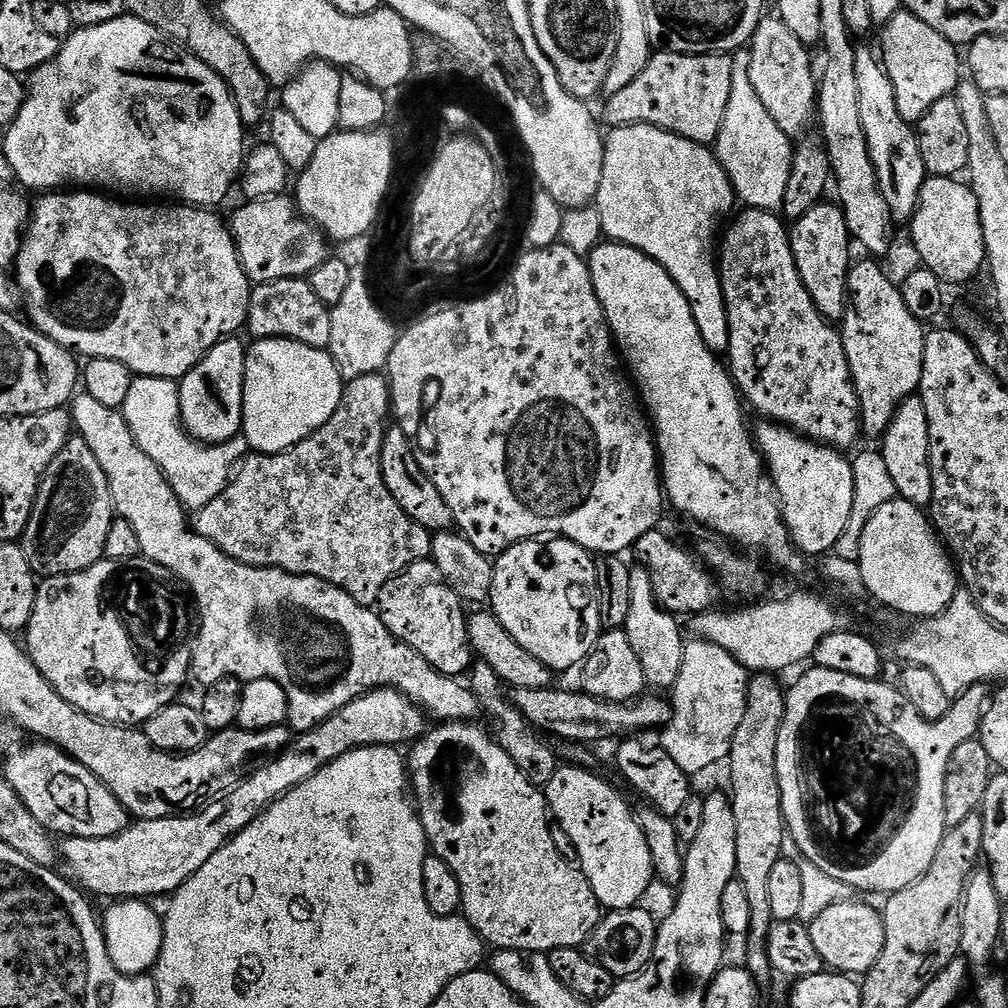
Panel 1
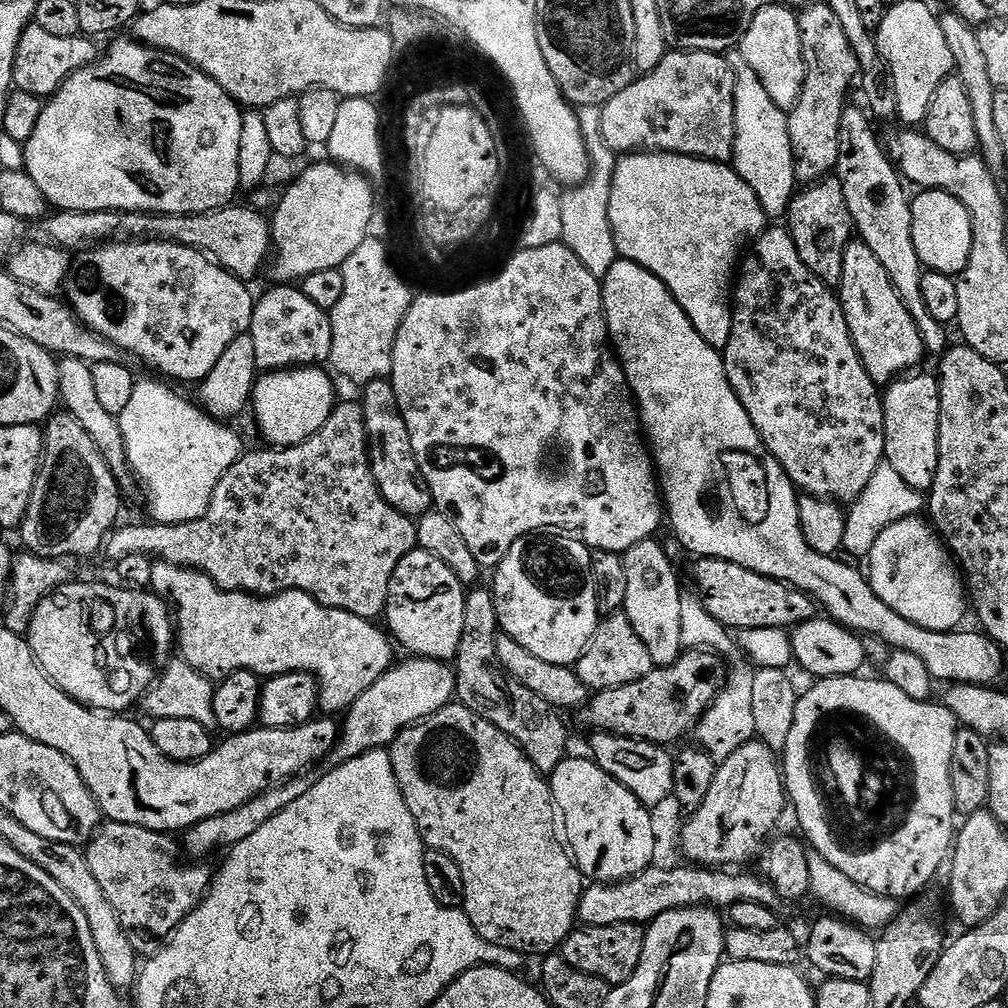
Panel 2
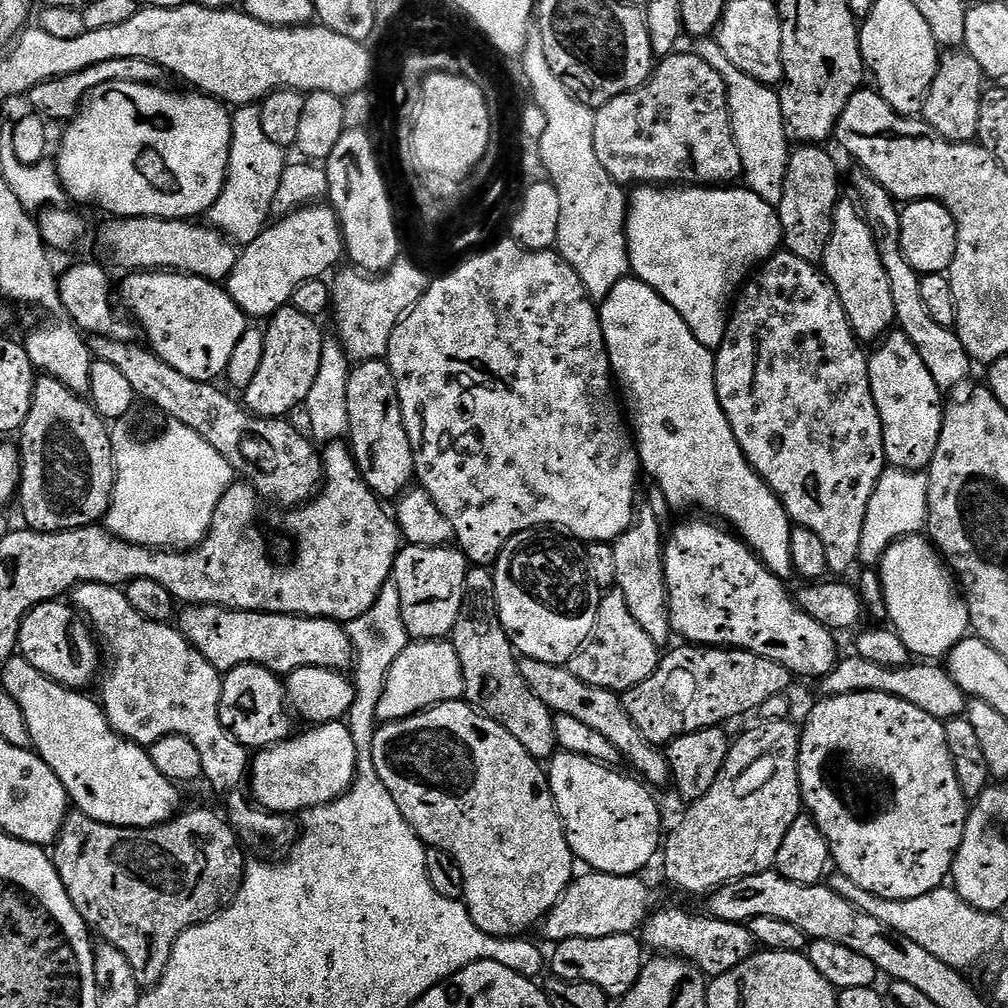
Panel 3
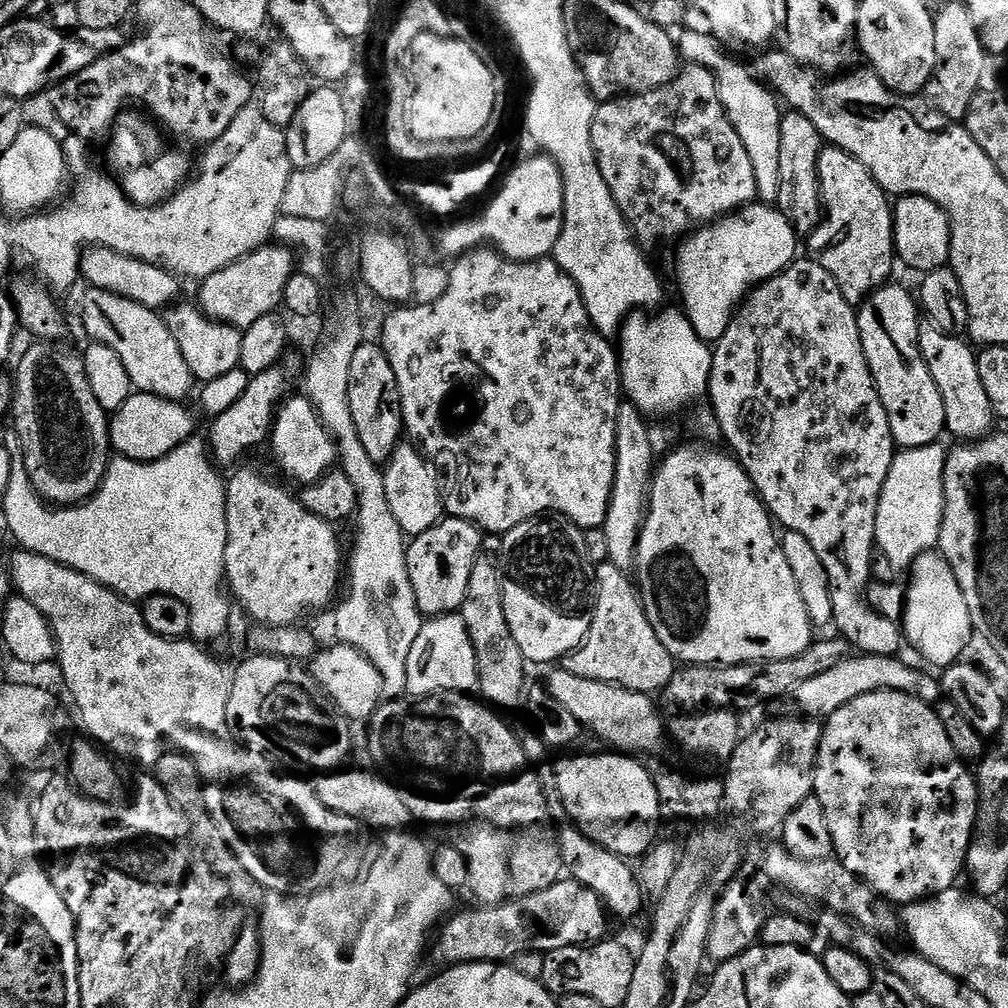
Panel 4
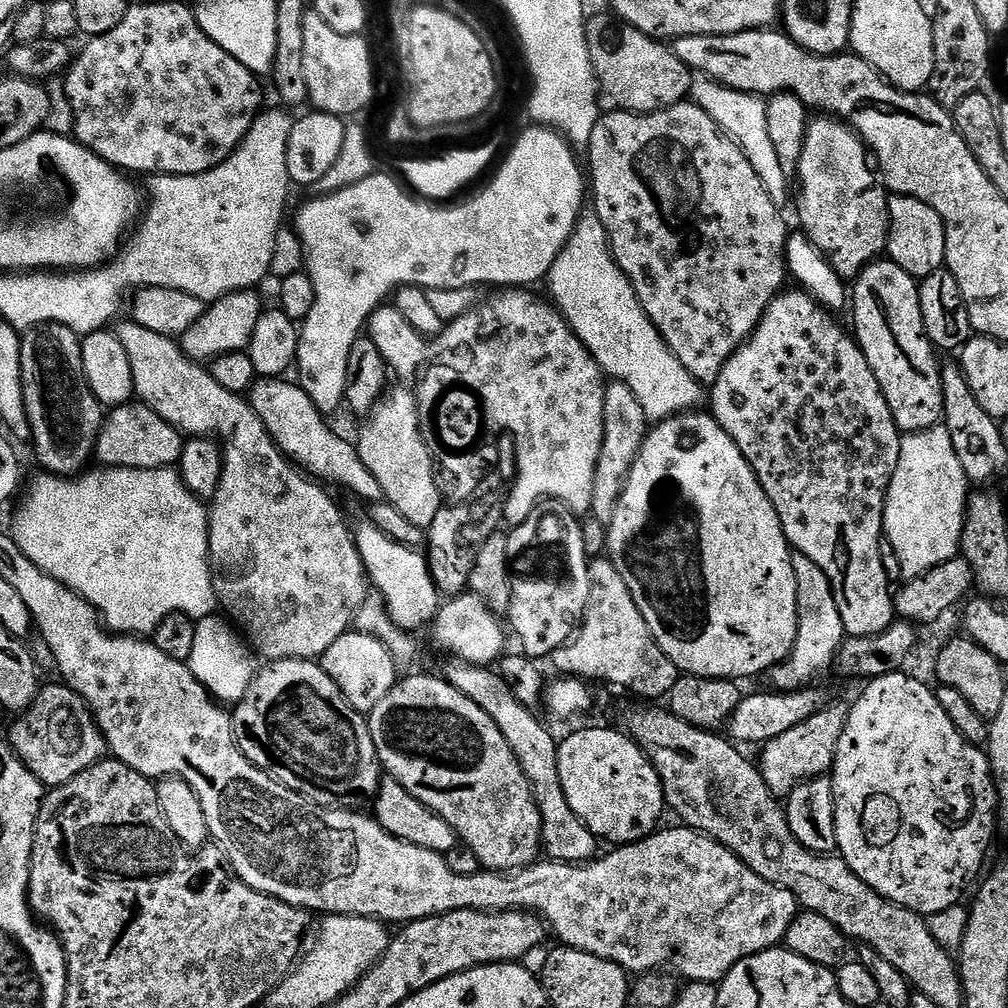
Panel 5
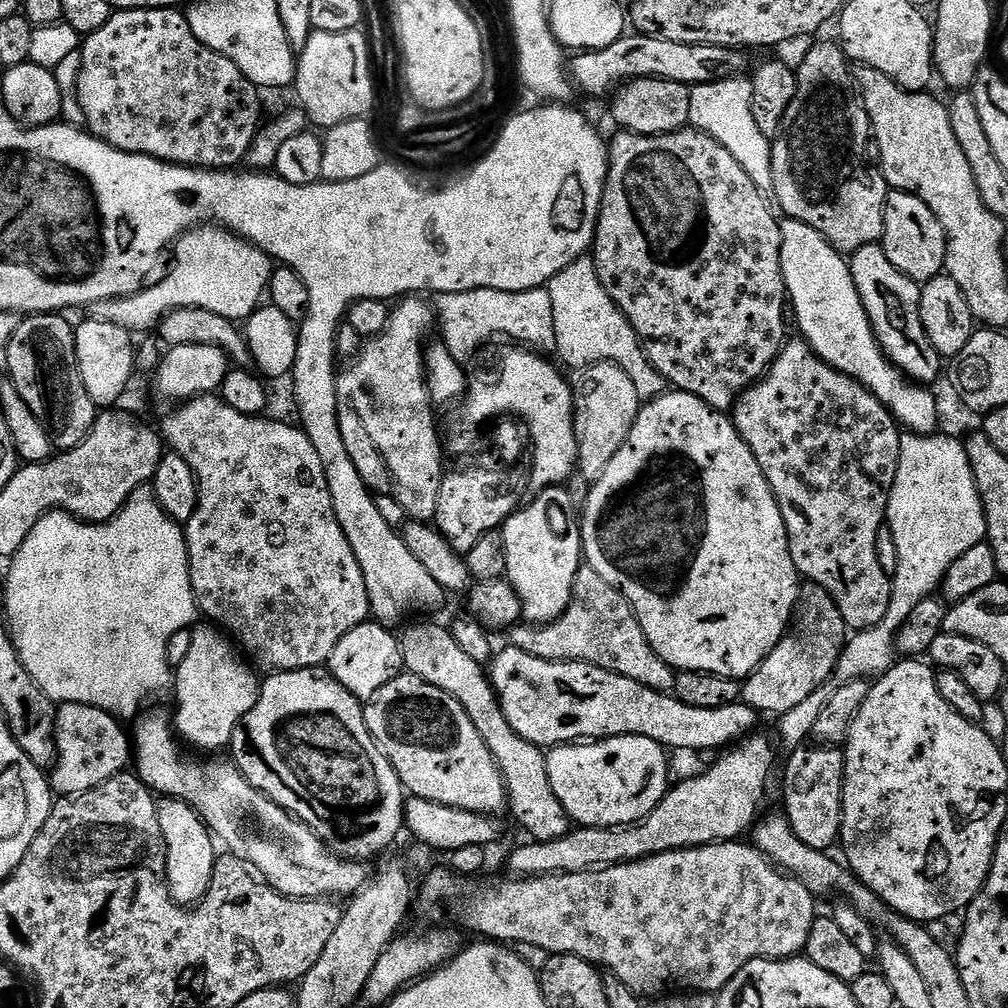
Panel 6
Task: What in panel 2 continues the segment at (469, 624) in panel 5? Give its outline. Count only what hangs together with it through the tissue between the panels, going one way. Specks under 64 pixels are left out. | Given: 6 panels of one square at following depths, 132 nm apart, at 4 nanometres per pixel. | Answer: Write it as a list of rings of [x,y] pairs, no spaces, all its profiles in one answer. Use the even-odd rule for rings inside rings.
[[[408,658],[405,664],[393,663],[388,673],[378,678],[378,682],[374,682],[374,686],[370,686],[370,690],[366,690],[366,694],[362,694],[362,698],[355,700],[347,709],[340,737],[328,755],[327,767],[337,768],[339,764],[373,752],[375,748],[387,749],[402,730],[419,724],[453,703],[455,694],[456,673],[451,663],[419,658]]]

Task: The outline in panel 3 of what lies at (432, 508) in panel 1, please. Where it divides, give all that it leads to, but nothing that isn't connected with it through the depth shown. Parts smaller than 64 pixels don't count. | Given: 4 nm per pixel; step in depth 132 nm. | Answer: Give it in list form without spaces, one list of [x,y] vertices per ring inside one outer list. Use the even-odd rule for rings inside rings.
[[[385,359],[359,361],[347,387],[350,446],[364,480],[381,499],[397,499],[416,480],[416,455],[410,446],[398,402],[397,383]]]

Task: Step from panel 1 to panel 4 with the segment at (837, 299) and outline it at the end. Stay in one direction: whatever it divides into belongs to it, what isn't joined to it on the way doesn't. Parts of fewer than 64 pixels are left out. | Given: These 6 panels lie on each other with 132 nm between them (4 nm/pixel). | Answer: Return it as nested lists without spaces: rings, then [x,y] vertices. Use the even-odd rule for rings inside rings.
[[[785,111],[780,118],[778,130],[778,174],[780,175],[780,213],[790,222],[797,237],[807,238],[820,225],[822,219],[822,201],[820,199],[820,175],[818,158],[826,146],[818,134],[818,126],[801,112]]]

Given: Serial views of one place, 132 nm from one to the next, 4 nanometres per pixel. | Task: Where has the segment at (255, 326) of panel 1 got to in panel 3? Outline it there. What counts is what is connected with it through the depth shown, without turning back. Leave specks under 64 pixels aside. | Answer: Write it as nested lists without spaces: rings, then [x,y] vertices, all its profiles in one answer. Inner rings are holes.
[[[291,306],[279,308],[275,316],[267,321],[264,328],[266,350],[262,352],[262,366],[258,366],[258,374],[254,374],[254,382],[243,389],[242,403],[254,416],[266,418],[288,418],[296,407],[303,405],[310,394],[310,386],[314,386],[314,378],[318,378],[318,366],[322,366],[322,350],[326,333],[320,329],[321,321],[315,316],[307,316]]]

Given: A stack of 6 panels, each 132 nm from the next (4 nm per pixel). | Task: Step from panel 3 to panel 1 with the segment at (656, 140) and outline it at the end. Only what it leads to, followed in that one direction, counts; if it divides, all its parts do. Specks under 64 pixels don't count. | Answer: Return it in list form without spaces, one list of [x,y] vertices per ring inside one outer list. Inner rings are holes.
[[[667,50],[653,51],[646,62],[646,70],[642,70],[642,74],[638,74],[638,78],[630,82],[630,86],[620,90],[618,94],[607,97],[608,105],[604,108],[604,116],[609,120],[612,128],[625,128],[631,124],[649,124],[686,138],[695,144],[715,145],[718,134],[722,130],[722,122],[726,118],[726,102],[730,102],[732,62],[733,57],[728,54],[687,56]]]

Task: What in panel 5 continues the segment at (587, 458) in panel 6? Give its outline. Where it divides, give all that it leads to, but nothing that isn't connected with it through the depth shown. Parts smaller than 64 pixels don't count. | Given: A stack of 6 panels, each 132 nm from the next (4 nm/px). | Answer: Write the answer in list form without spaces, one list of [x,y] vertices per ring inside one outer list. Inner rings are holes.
[[[609,383],[604,399],[604,437],[602,438],[602,454],[598,454],[598,466],[594,470],[594,498],[591,515],[607,526],[614,518],[614,510],[618,506],[618,498],[624,489],[626,478],[638,458],[644,445],[644,438],[650,431],[650,422],[634,398],[634,390],[625,384]]]

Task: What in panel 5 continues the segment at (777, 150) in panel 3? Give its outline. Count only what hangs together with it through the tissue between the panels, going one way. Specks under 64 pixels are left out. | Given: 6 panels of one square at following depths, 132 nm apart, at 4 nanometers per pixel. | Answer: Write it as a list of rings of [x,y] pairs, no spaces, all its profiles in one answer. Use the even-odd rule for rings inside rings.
[[[715,82],[700,83],[694,88],[695,103],[699,104],[702,110],[706,110],[706,114],[714,118],[716,125],[744,151],[746,158],[750,158],[750,166],[754,166],[754,174],[762,178],[762,186],[766,194],[770,194],[770,202],[783,209],[787,205],[790,178],[782,170],[782,162],[778,162],[778,153],[770,142],[770,133],[766,127],[767,103],[751,92],[739,92]]]

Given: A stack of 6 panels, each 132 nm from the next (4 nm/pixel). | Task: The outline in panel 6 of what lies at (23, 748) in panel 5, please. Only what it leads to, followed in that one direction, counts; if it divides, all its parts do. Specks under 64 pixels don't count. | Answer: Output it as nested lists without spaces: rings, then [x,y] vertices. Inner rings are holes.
[[[62,704],[56,709],[56,763],[50,769],[50,783],[57,797],[86,794],[86,790],[94,790],[102,786],[102,782],[110,782],[110,778],[121,775],[124,768],[129,767],[134,748],[130,736],[124,733],[125,725],[104,712],[101,708],[85,704]]]

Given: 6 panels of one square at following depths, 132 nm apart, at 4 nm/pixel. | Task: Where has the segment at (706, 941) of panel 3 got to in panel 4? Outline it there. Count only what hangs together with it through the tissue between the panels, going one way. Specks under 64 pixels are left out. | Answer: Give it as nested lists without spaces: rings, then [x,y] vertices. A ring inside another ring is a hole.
[[[565,823],[565,828],[561,827],[558,832],[558,843],[560,846],[560,857],[564,863],[564,872],[573,880],[577,880],[582,886],[586,886],[590,890],[594,890],[594,894],[598,894],[600,901],[604,903],[604,907],[608,909],[613,917],[621,916],[624,920],[632,920],[644,908],[644,900],[646,901],[646,893],[640,887],[638,872],[635,867],[632,868],[625,857],[614,854],[610,850],[606,850],[602,846],[594,843],[585,832],[580,831],[575,823]]]

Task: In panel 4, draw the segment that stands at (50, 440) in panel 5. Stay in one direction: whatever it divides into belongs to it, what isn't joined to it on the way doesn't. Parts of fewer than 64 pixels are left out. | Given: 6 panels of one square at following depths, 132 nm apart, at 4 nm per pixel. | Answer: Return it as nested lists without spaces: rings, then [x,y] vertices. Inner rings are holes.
[[[36,342],[33,343],[33,348],[29,350],[28,353],[25,354],[24,357],[20,360],[20,365],[16,368],[16,376],[14,375],[14,395],[12,398],[12,407],[10,409],[11,419],[16,419],[16,432],[18,435],[18,442],[22,446],[22,454],[24,455],[24,461],[26,462],[26,474],[30,474],[30,482],[34,486],[34,490],[43,500],[47,500],[49,504],[53,506],[75,506],[78,504],[83,504],[84,501],[92,499],[95,496],[96,492],[100,488],[100,484],[104,480],[104,475],[106,474],[106,470],[108,469],[108,461],[110,459],[110,416],[109,413],[105,412],[104,408],[98,402],[98,398],[94,398],[94,390],[90,390],[90,382],[86,378],[86,370],[84,369],[84,361],[81,359],[79,355],[76,356],[72,352],[67,352],[66,349],[60,348],[64,346],[57,346],[52,342]]]

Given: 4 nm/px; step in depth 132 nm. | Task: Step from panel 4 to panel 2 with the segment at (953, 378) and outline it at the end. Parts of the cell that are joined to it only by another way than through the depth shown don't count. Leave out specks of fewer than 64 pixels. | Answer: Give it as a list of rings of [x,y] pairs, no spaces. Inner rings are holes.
[[[848,106],[842,114],[841,125],[838,126],[838,162],[834,175],[842,182],[842,194],[846,194],[846,206],[850,206],[855,235],[866,246],[870,246],[878,262],[882,262],[886,274],[890,274],[890,282],[894,290],[898,290],[898,298],[906,302],[906,310],[910,310],[918,326],[925,353],[929,357],[939,358],[950,347],[949,329],[934,322],[922,299],[922,274],[926,269],[920,263],[918,250],[914,250],[910,196],[904,193],[906,184],[897,165],[893,164],[885,145],[872,129],[873,121],[869,113],[860,108]]]

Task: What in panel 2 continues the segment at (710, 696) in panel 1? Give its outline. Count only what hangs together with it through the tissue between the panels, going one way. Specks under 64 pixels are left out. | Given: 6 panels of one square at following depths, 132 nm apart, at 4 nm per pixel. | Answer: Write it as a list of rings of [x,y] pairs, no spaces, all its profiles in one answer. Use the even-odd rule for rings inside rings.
[[[683,589],[679,601],[681,603],[681,639],[683,649],[687,651],[709,650],[724,657],[730,663],[725,684],[706,714],[694,729],[697,745],[719,764],[734,754],[734,751],[755,739],[756,723],[753,715],[753,685],[755,669],[744,659],[737,641],[731,631],[705,610],[703,599],[693,590]]]

